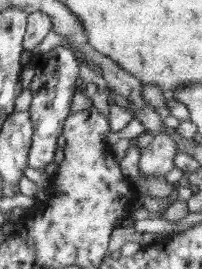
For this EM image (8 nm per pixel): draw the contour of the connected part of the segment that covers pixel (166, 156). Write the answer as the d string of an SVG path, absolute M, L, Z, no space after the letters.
M161 131L142 150L139 167L141 176L161 176L171 171L175 167L173 159L177 151L177 142L166 131Z

